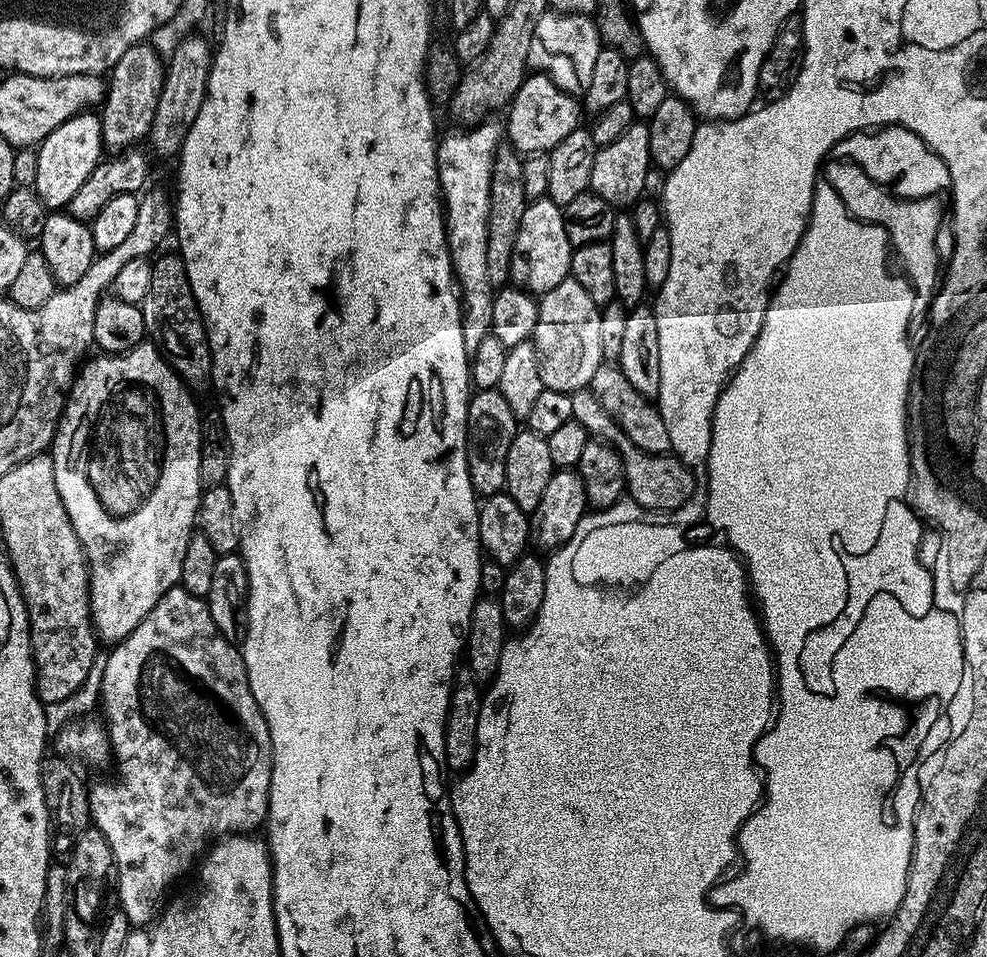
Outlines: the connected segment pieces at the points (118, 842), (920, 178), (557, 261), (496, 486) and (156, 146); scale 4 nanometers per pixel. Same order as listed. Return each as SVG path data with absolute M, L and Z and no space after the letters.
M172 588L163 596L159 602L154 606L154 610L150 610L150 614L145 618L132 633L119 644L115 645L107 653L108 662L106 664L106 674L102 677L102 686L100 692L99 707L103 710L103 723L106 725L108 734L108 743L110 745L110 756L114 761L116 760L116 772L120 777L117 778L113 784L92 784L88 789L88 801L90 802L90 810L92 811L92 824L98 830L102 830L102 834L106 834L106 842L110 842L110 850L112 851L112 862L114 865L114 896L120 899L118 904L119 911L124 912L126 918L134 926L148 926L153 923L165 911L166 901L169 899L168 891L172 888L172 883L193 864L194 861L209 847L210 842L217 838L225 836L234 836L237 834L252 834L257 830L256 827L263 825L268 818L268 795L270 794L270 786L272 785L272 743L270 742L270 730L266 726L266 718L262 714L262 710L258 706L258 702L254 702L254 694L250 694L250 686L248 685L248 675L246 674L246 666L244 665L244 658L241 649L229 642L225 636L218 630L218 626L214 626L214 618L210 618L210 610L208 609L207 599L195 596L186 591L185 588Z
M889 124L875 130L852 132L832 147L831 155L837 160L856 164L875 184L890 190L893 196L899 196L902 200L921 200L927 196L939 197L940 191L943 188L945 191L950 185L950 170L946 170L946 162L942 162L942 158L938 158L938 154L934 154L934 150L930 150L930 146L926 146L926 142L918 138L918 134L897 124Z
M547 198L529 202L522 214L522 226L518 226L518 238L514 242L511 283L533 294L554 290L558 282L569 279L573 247L570 238L566 238L563 207Z
M482 388L471 393L468 402L468 469L477 497L487 498L505 491L506 454L514 442L518 421L499 388Z
M189 34L181 38L166 60L158 110L154 110L154 122L146 137L147 143L152 143L153 150L160 156L175 157L179 153L180 147L186 142L186 134L190 134L190 126L194 126L194 118L198 118L198 110L202 110L202 102L206 98L214 48L211 43L208 45L206 37L196 35Z

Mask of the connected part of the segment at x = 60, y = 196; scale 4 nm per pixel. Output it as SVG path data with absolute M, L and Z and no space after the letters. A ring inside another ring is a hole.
M95 111L80 112L74 118L62 122L58 130L51 132L36 148L38 178L34 191L45 209L67 209L70 198L74 198L76 191L82 187L82 182L86 182L86 178L90 178L92 171L100 165L104 151L100 117Z

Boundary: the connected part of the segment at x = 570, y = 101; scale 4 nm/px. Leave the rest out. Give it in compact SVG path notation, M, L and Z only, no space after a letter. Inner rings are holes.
M533 71L524 77L521 88L507 109L508 124L506 123L506 140L517 152L527 154L534 150L551 152L566 134L570 134L581 123L582 108L577 97L562 90L546 73Z

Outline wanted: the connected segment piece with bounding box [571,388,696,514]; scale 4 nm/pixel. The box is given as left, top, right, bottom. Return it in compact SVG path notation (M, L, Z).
M583 388L577 392L571 393L572 397L572 419L578 425L581 424L589 433L589 437L604 441L616 448L617 453L621 456L621 460L625 466L625 486L627 495L634 502L638 502L638 506L642 506L651 512L663 512L665 514L675 512L682 507L686 501L693 499L696 488L696 480L693 469L687 468L686 465L679 460L675 454L659 456L658 454L650 454L646 450L642 450L638 446L634 446L634 442L630 442L630 438L626 438L626 430L622 430L622 426L612 415L609 408L602 406L599 396L595 396L588 388Z

